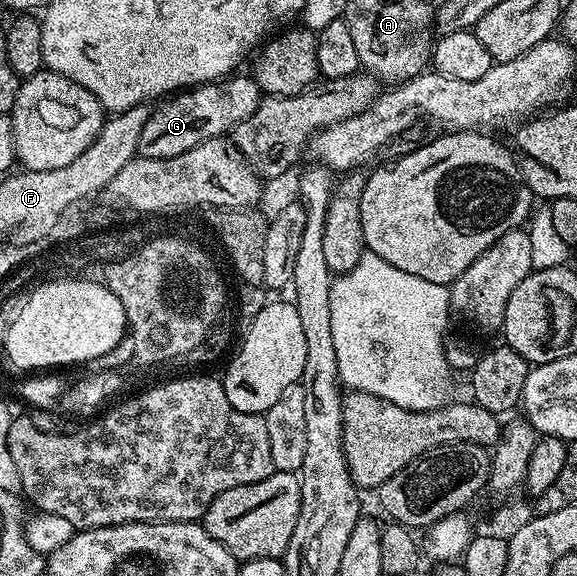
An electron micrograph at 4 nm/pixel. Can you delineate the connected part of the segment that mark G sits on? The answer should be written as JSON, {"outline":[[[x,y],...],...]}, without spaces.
{"outline":[[[243,72],[217,82],[205,82],[170,100],[160,101],[152,109],[145,128],[141,128],[138,157],[181,156],[181,152],[189,152],[189,148],[197,148],[197,144],[205,140],[230,135],[235,126],[241,124],[241,120],[249,120],[249,116],[253,116],[260,101],[261,91],[254,77],[247,75],[246,78]]]}

